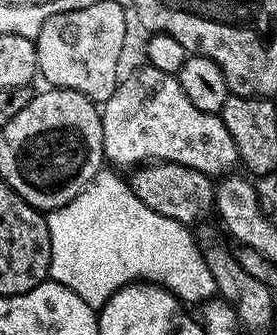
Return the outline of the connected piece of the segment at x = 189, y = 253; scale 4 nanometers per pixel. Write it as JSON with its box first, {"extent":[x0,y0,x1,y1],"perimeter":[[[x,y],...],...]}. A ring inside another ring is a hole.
{"extent":[47,168,218,310],"perimeter":[[[110,168],[99,169],[84,191],[47,215],[49,240],[52,242],[49,277],[68,286],[95,310],[101,309],[116,290],[138,281],[166,288],[184,304],[201,304],[215,297],[218,288],[203,256],[201,243],[193,231],[187,225],[165,218],[144,206],[144,202],[131,191],[127,181],[123,177],[121,179],[117,171],[112,171]]]}

